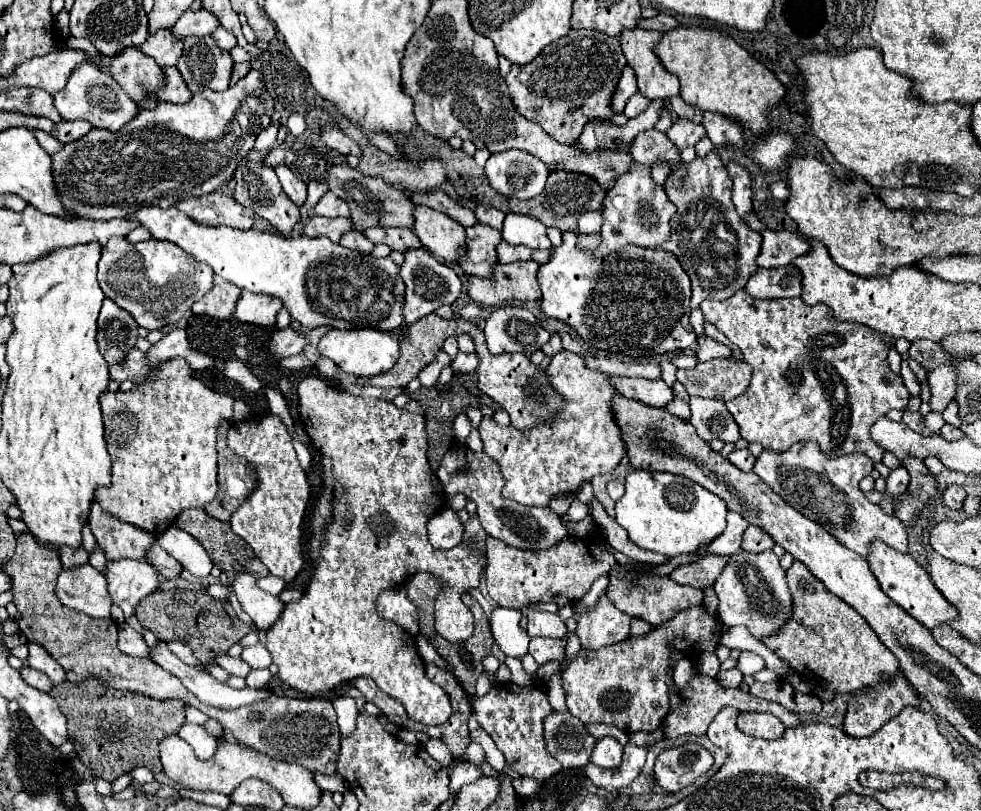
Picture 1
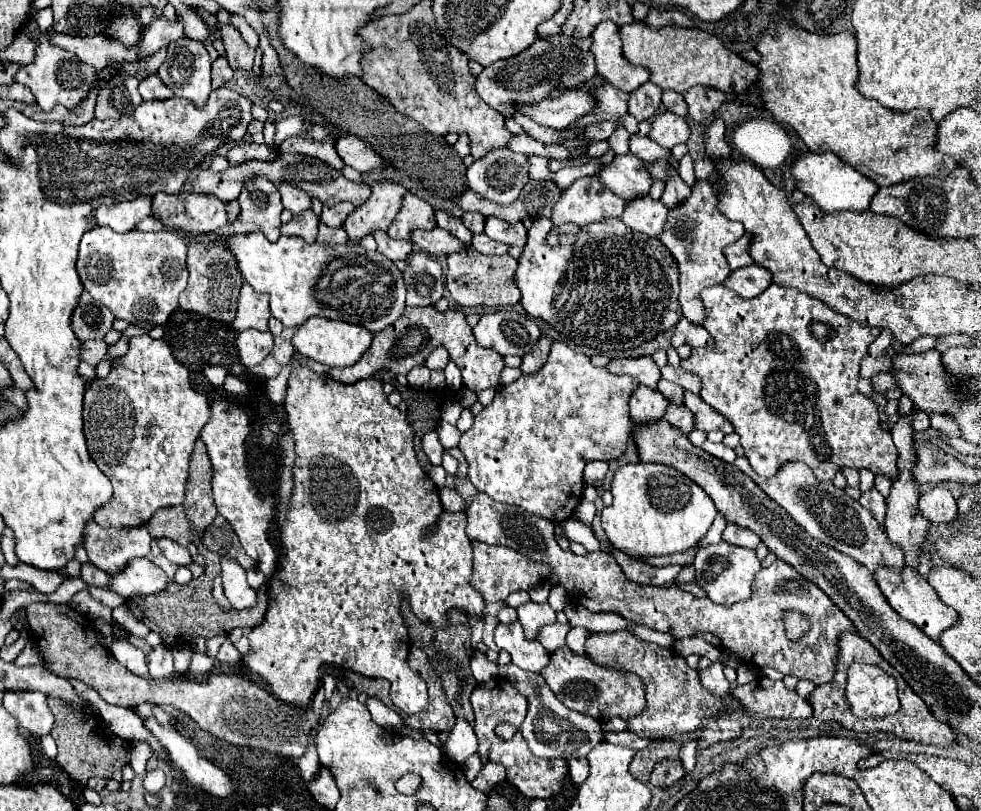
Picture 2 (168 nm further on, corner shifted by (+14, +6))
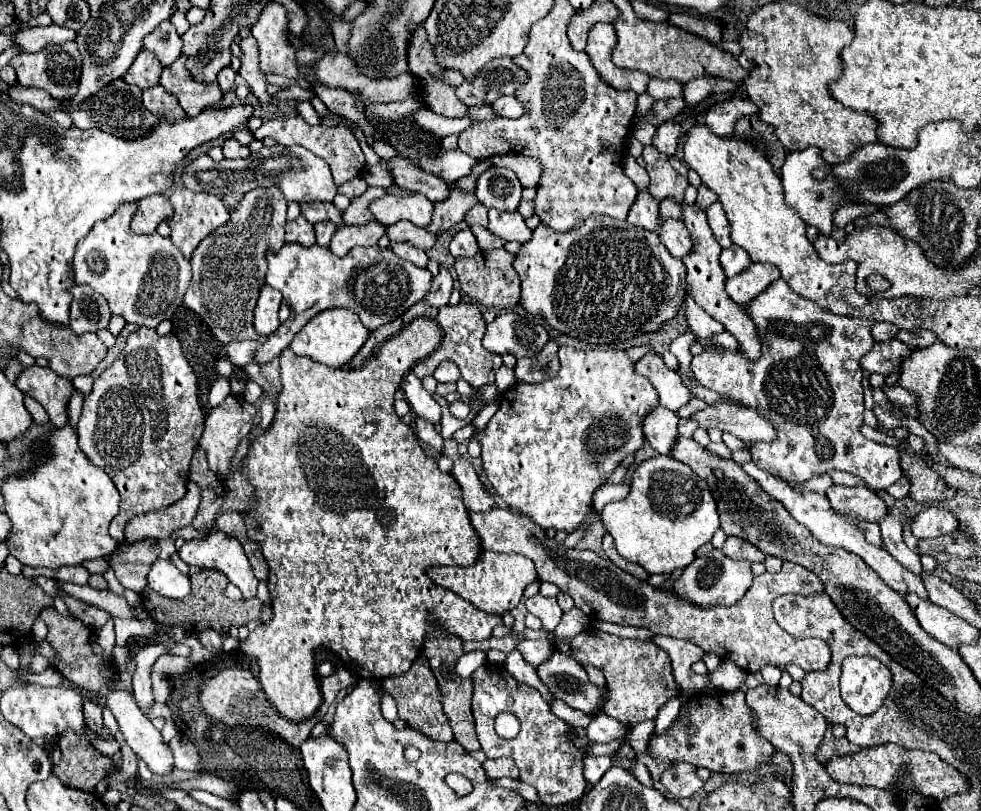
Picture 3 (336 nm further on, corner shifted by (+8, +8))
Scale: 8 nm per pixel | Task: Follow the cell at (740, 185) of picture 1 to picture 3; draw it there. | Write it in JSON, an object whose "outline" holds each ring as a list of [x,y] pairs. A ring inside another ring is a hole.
{"outline":[[[728,100],[716,104],[706,114],[706,126],[720,138],[730,138],[734,132],[734,124],[744,114],[754,114],[756,104],[752,100]]]}

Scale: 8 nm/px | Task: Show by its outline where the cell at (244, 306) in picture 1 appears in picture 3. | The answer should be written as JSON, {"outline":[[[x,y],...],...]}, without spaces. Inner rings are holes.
{"outline":[[[264,286],[260,290],[260,298],[254,308],[254,330],[258,334],[270,336],[272,332],[276,332],[276,328],[280,326],[280,322],[278,322],[280,302],[282,302],[282,296],[274,288]]]}

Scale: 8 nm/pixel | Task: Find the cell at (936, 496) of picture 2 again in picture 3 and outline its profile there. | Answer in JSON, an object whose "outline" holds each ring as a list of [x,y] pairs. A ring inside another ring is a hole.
{"outline":[[[928,506],[920,514],[916,514],[912,522],[912,534],[916,538],[936,538],[942,534],[954,532],[958,526],[956,516],[942,506]]]}

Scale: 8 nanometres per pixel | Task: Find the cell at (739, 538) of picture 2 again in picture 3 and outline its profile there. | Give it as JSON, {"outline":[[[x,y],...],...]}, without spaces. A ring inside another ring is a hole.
{"outline":[[[728,536],[728,540],[722,546],[726,556],[732,556],[736,560],[752,560],[752,562],[760,562],[764,560],[764,552],[760,552],[754,544],[750,544],[748,540],[742,540],[738,536]]]}

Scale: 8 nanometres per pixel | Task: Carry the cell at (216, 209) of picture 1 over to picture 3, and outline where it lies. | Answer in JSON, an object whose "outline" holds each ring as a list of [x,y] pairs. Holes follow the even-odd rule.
{"outline":[[[178,188],[172,192],[170,196],[170,202],[172,202],[172,208],[174,208],[174,214],[166,220],[172,234],[170,234],[170,240],[182,250],[182,254],[186,258],[190,258],[190,254],[194,252],[194,248],[200,244],[202,238],[206,238],[210,232],[214,232],[218,226],[226,224],[230,214],[226,210],[226,206],[222,204],[222,200],[214,194],[196,194],[188,188]]]}

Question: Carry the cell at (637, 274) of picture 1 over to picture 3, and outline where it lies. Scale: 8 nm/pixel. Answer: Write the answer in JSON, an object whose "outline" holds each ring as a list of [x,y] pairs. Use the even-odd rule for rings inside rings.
{"outline":[[[592,216],[584,222],[580,222],[576,228],[572,228],[570,232],[566,232],[564,236],[556,236],[546,224],[540,224],[534,228],[534,234],[532,234],[532,240],[528,244],[522,244],[520,252],[516,254],[516,260],[514,260],[514,268],[516,272],[520,274],[522,278],[522,296],[520,296],[520,302],[524,306],[526,312],[530,312],[532,316],[538,316],[542,318],[546,324],[550,324],[552,328],[556,328],[558,332],[566,334],[566,336],[572,336],[572,338],[578,338],[582,342],[588,342],[588,344],[624,344],[636,336],[642,336],[642,334],[648,334],[648,332],[654,332],[658,330],[664,322],[672,320],[682,302],[684,302],[684,296],[686,296],[686,272],[684,272],[684,262],[674,258],[666,248],[664,244],[660,244],[658,236],[654,232],[648,232],[644,228],[638,228],[638,226],[632,226],[628,224],[626,220],[624,222],[618,222],[618,220],[612,220],[608,216]]]}

